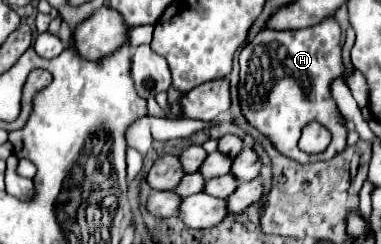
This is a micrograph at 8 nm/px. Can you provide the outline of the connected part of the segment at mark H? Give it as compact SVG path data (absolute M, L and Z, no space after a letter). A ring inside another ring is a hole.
M326 17L324 21L296 31L272 31L262 29L252 39L254 55L244 55L240 51L240 81L238 81L238 101L244 119L258 129L266 139L270 139L272 147L298 163L314 163L328 161L346 147L346 119L336 107L332 99L330 85L334 79L344 75L342 63L342 29L334 17ZM268 33L268 35L266 35ZM264 43L272 43L272 51L260 49ZM318 121L328 127L332 133L332 143L326 151L318 155L306 155L298 149L300 131L306 123Z

